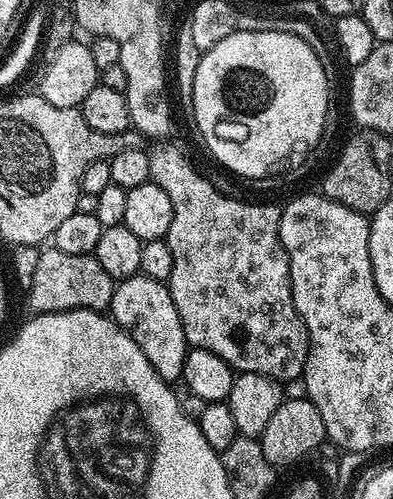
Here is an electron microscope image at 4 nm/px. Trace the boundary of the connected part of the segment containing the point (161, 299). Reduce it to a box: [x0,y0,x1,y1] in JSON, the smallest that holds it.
[108,274,188,382]

